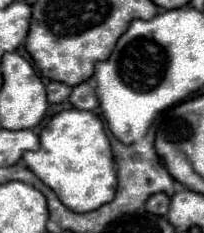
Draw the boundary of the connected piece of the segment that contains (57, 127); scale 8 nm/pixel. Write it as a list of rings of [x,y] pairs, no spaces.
[[[61,111],[49,119],[39,137],[41,149],[27,151],[23,161],[43,183],[47,183],[47,187],[59,195],[59,201],[67,209],[75,213],[87,213],[99,209],[115,197],[117,173],[111,145],[105,135],[103,121],[93,111]]]

